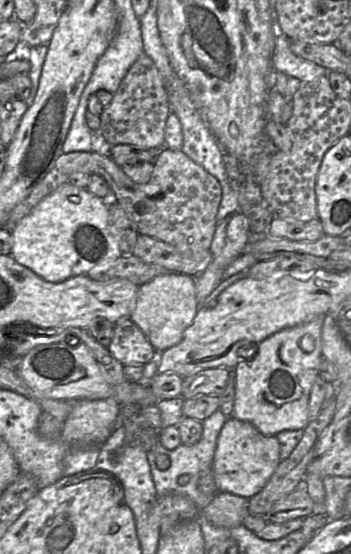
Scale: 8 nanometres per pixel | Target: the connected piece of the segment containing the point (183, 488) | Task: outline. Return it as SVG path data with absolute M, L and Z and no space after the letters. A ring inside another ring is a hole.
M216 410L209 417L200 421L202 425L202 435L199 441L193 445L180 443L175 449L169 450L164 448L160 442L158 442L147 452L150 472L158 496L169 493L185 495L193 501L199 511L203 510L212 501L215 495L206 495L198 490L199 472L201 470L212 469L212 461L217 439L227 417L229 416L225 416L220 410ZM159 455L166 455L169 457L170 465L165 470L160 470L157 467L156 460Z

